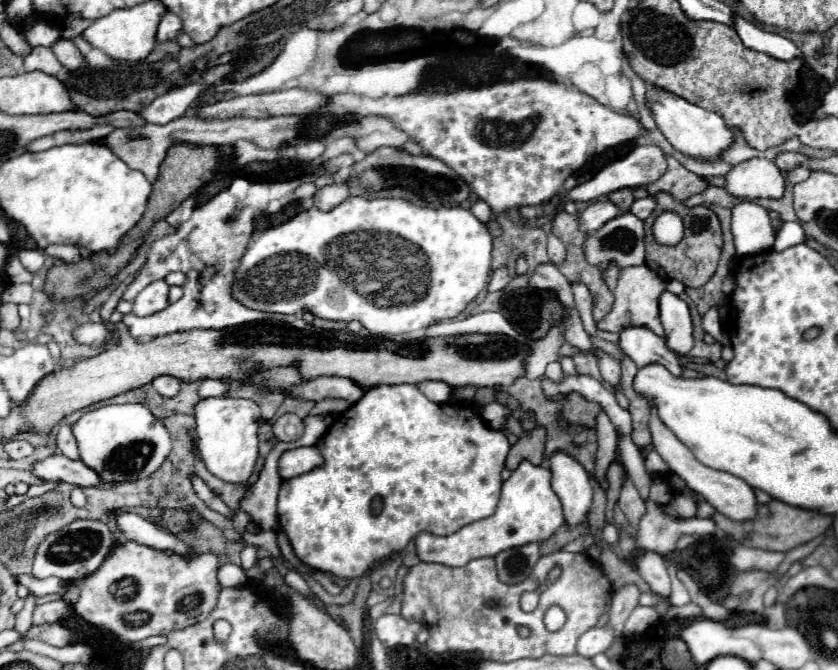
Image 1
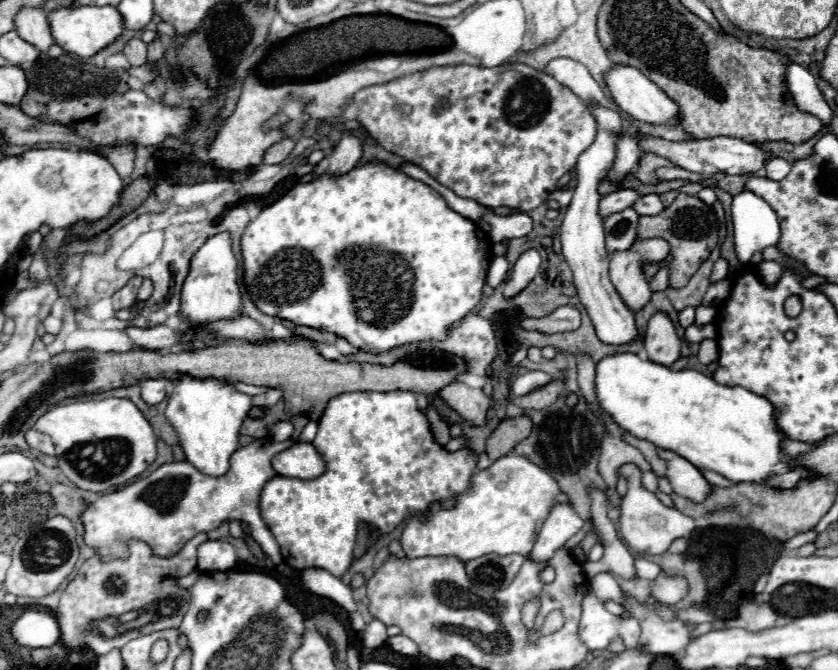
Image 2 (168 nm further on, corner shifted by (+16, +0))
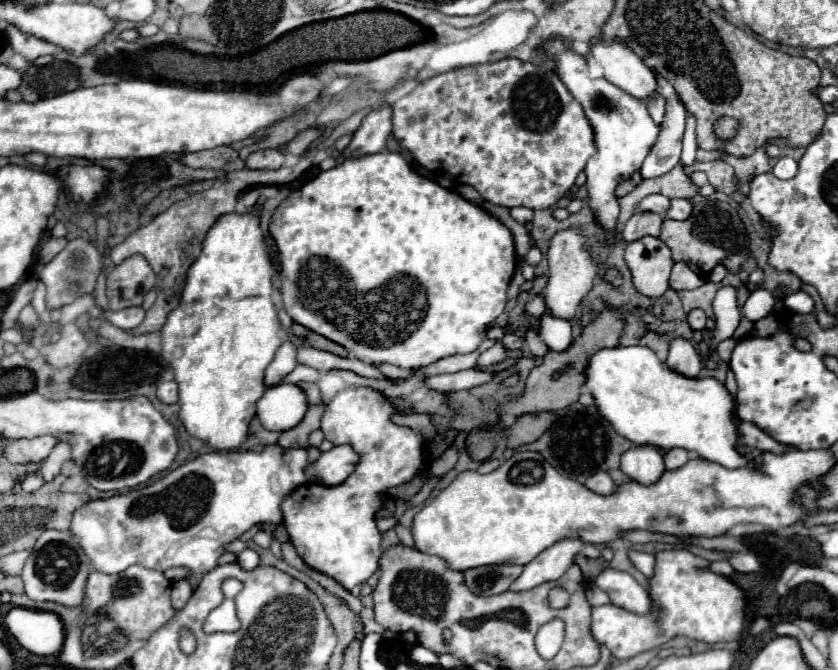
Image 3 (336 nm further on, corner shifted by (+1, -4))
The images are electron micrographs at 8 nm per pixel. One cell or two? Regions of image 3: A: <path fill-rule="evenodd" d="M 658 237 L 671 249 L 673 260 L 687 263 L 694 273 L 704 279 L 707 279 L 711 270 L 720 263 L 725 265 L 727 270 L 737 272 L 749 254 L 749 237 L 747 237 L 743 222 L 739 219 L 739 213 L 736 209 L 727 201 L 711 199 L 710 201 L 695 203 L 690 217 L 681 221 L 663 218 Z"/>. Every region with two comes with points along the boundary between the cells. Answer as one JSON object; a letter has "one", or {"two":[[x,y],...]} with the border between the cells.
{"A":"one"}

